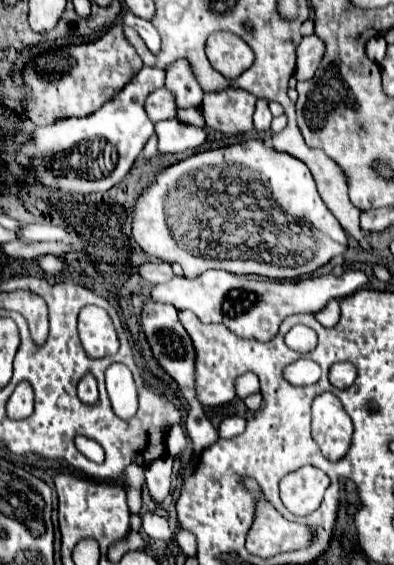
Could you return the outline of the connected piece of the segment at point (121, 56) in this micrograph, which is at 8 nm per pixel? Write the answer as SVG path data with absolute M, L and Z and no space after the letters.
M116 23L94 43L68 45L52 53L44 53L38 57L38 63L22 69L28 93L26 115L36 125L52 125L66 117L86 117L110 101L110 97L114 97L140 69L142 59L126 41L122 25Z

